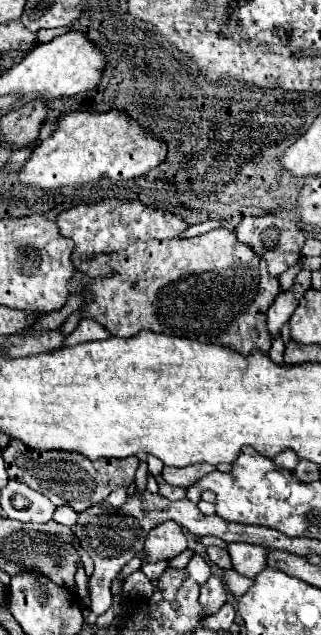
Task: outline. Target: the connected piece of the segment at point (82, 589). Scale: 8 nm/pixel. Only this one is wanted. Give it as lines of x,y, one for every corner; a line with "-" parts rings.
77,562
75,584
77,584
77,592
79,592
79,596
83,598
83,596
85,596
85,592
87,592
87,574
85,574
85,570
83,570
83,564
81,564
81,562

